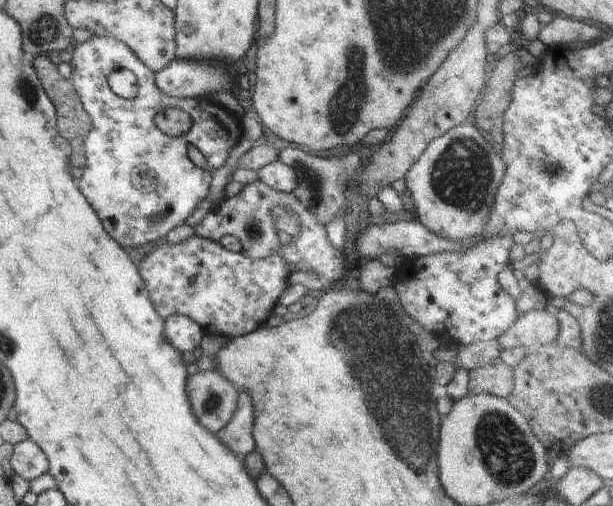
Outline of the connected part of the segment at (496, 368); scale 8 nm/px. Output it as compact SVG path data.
M500 357L489 366L469 372L469 395L494 394L508 399L513 386L513 370Z

